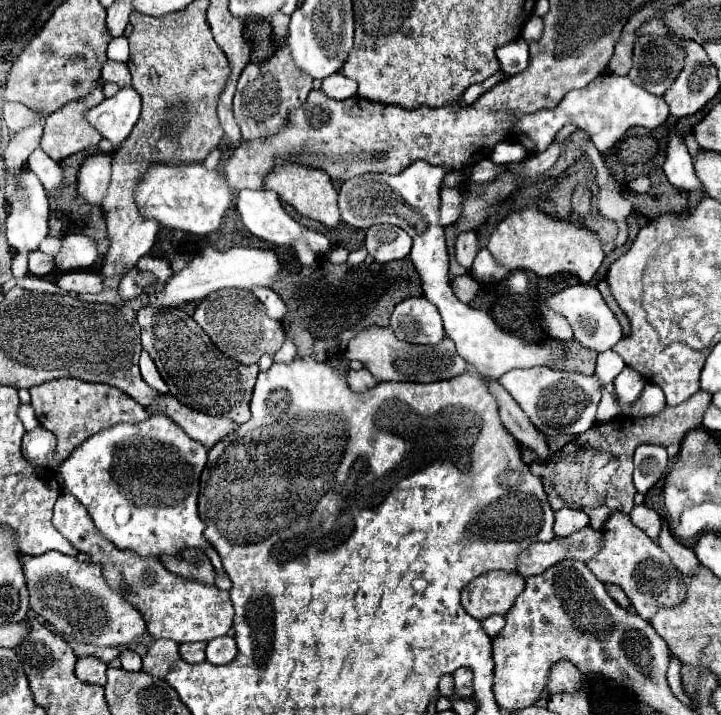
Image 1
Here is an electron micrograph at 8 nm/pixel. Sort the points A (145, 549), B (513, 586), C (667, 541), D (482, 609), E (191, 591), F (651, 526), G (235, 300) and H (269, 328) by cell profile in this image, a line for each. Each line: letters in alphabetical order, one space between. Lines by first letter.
A
B D
C
E
F
G H

